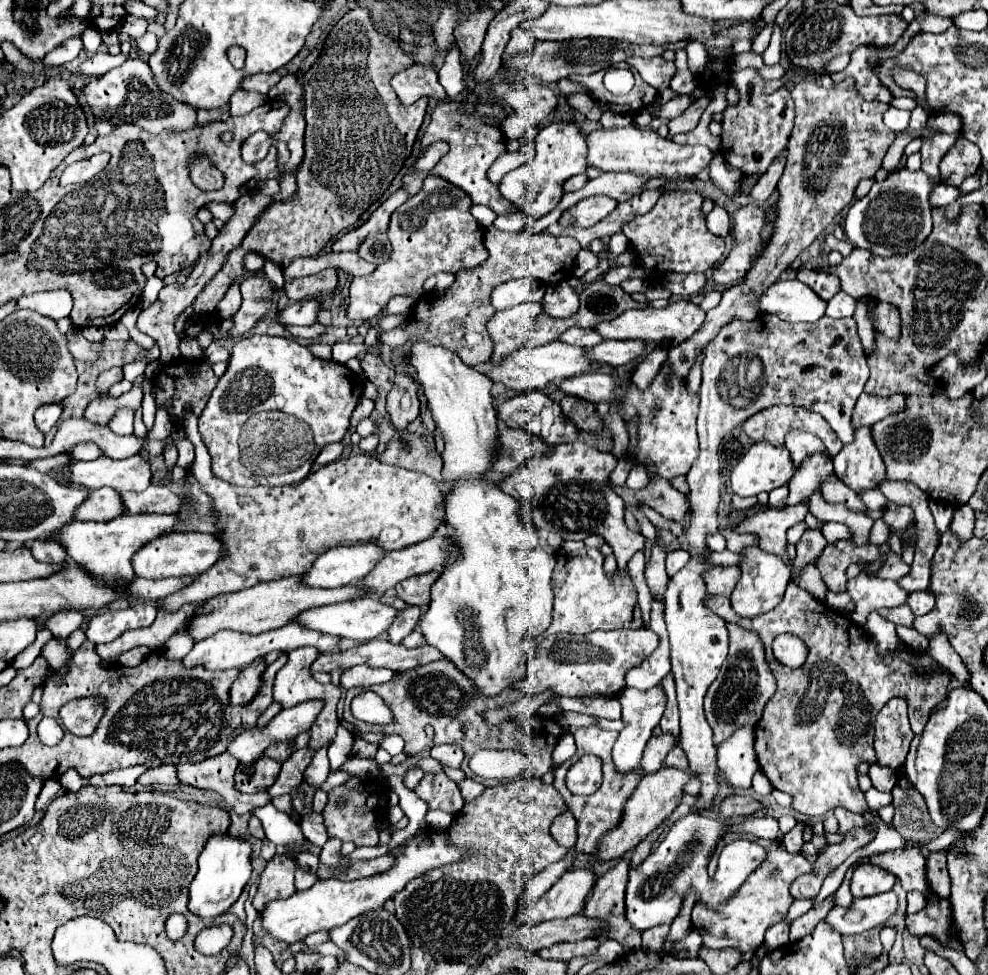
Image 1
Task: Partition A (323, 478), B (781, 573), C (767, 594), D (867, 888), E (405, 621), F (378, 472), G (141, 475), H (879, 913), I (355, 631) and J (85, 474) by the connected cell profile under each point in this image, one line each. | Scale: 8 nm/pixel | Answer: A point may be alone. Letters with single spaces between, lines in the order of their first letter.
A F
B C
D
E
G J
H
I

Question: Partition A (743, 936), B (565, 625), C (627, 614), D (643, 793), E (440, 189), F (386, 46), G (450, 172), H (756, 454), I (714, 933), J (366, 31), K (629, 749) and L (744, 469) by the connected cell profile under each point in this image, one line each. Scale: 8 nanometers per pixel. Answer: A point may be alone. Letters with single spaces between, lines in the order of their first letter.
A I
B C
D
E
F J
G
H L
K

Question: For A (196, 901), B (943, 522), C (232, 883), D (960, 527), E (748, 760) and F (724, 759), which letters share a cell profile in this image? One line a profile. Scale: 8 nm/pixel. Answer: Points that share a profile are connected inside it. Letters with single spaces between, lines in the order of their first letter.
A C
B
D
E F

